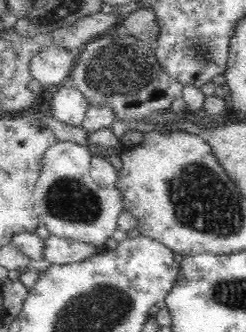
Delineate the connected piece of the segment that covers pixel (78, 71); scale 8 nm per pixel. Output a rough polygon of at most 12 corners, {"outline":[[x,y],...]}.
{"outline":[[111,33],[77,53],[69,85],[115,119],[182,97],[155,46]]}

